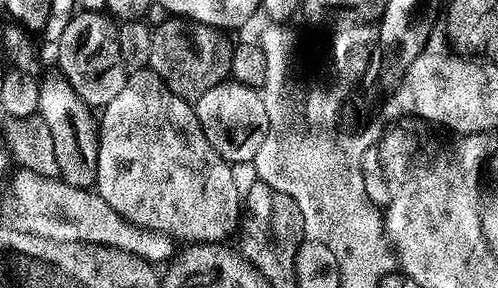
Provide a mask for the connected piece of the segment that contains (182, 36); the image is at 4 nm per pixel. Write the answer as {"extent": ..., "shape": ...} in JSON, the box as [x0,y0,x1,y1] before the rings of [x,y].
{"extent":[148,18,233,102],"shape":[[[164,18],[160,25],[152,28],[150,62],[148,67],[174,94],[183,100],[194,102],[206,94],[212,86],[229,79],[232,70],[233,45],[223,31],[205,24],[194,24],[183,18]]]}

